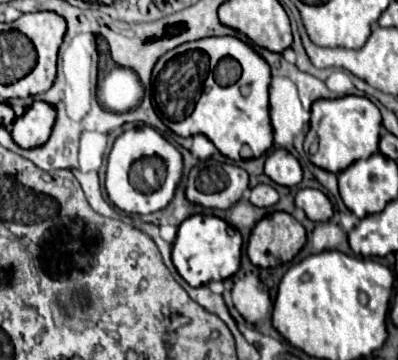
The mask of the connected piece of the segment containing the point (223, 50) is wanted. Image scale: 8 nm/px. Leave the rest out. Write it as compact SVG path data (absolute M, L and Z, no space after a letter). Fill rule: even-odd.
M204 37L198 41L178 45L176 49L172 49L164 57L160 57L160 61L154 67L154 99L156 99L162 121L180 137L190 137L196 133L206 135L216 145L216 149L232 161L240 161L238 153L244 143L250 145L250 149L254 151L254 157L260 157L264 151L268 151L272 147L269 87L270 67L268 63L246 41L242 41L238 37ZM222 57L232 57L242 65L242 75L240 75L238 83L234 83L230 87L220 87L212 77L212 71Z

